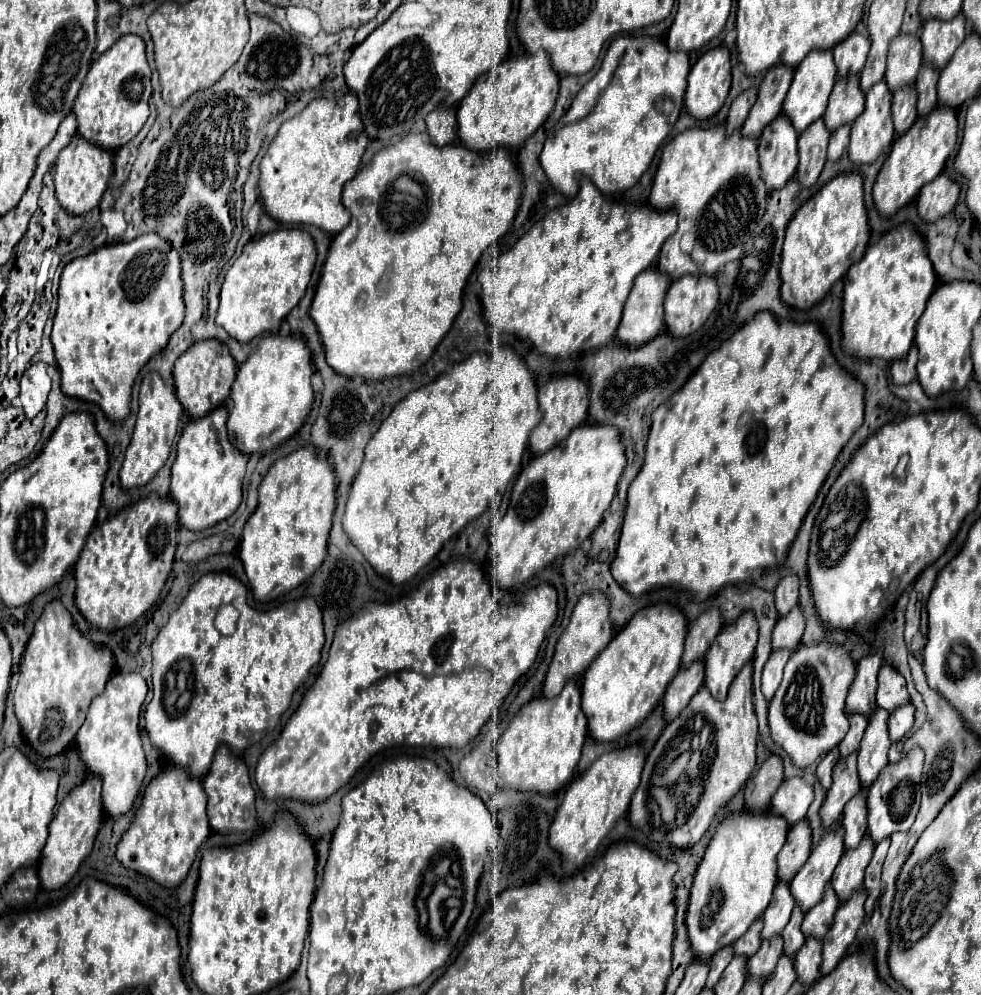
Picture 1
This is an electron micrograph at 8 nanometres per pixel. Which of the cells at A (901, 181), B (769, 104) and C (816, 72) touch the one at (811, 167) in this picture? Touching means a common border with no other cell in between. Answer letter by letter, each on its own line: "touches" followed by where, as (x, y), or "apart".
A: apart
B: apart
C: touches (810, 124)

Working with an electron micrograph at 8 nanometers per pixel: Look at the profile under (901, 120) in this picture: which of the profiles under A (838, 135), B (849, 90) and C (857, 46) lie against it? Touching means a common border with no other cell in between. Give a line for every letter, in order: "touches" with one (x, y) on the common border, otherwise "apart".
A: apart
B: apart
C: apart

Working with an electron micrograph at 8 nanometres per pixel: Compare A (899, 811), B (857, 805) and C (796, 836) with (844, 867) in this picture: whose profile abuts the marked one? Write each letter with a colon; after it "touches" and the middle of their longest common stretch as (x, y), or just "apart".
A: touches (871, 838)
B: touches (857, 844)
C: apart

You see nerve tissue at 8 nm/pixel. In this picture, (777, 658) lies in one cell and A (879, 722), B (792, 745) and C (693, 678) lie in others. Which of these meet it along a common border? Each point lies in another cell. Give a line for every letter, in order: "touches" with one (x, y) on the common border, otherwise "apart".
A: apart
B: touches (782, 676)
C: apart

